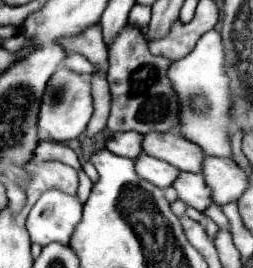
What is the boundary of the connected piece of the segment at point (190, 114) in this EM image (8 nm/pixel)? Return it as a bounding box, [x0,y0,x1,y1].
[170,30,232,156]

